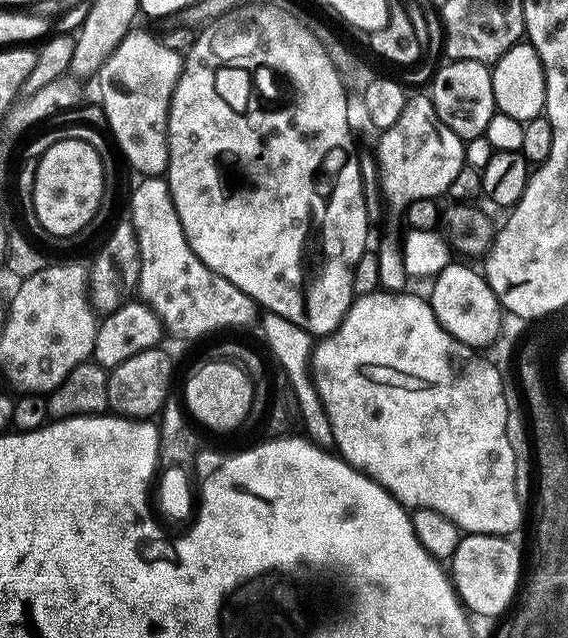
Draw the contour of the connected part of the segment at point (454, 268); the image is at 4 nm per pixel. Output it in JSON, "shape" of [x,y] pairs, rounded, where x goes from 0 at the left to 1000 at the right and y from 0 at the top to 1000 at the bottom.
{"shape":[[[790,411],[759,445],[757,475],[782,519],[819,539],[822,545],[856,547],[879,520],[884,481],[880,469],[870,461],[870,455],[863,455],[850,431],[840,422],[836,426],[817,414]]]}

